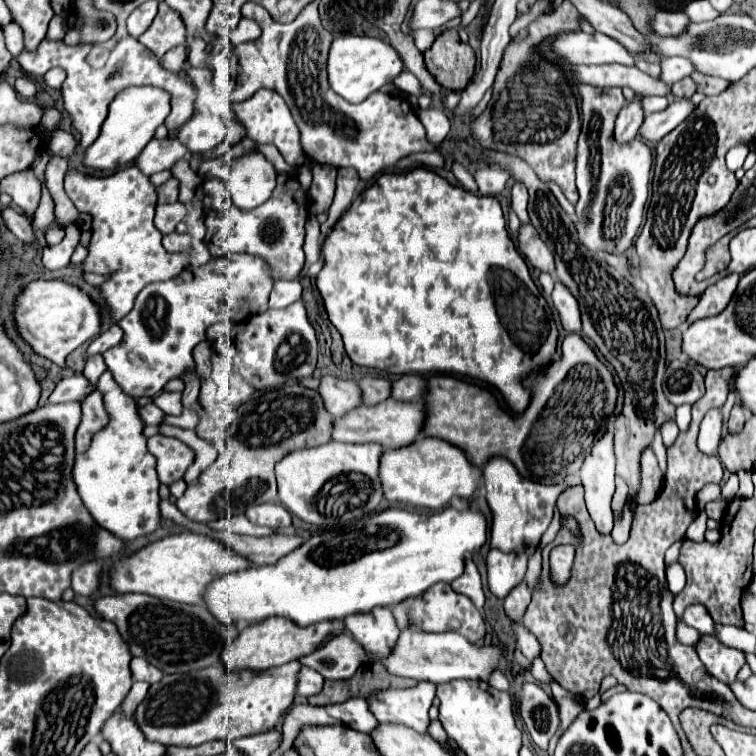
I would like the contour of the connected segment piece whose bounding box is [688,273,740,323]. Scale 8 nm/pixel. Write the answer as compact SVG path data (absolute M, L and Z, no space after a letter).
M730 273L730 275L722 277L720 281L716 281L714 285L710 285L704 291L704 295L700 297L700 303L696 305L696 309L690 313L688 323L694 323L696 319L702 319L702 317L710 317L710 315L720 313L730 303L730 299L732 299L732 295L736 291L738 279L740 279L740 275Z

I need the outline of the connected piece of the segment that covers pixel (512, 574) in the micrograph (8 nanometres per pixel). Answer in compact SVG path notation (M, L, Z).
M492 549L486 555L488 589L494 597L504 599L516 585L524 581L528 555L526 553L502 553Z

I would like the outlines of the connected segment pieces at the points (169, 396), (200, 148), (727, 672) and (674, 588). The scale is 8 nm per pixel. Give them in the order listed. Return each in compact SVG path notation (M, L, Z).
M162 393L154 399L154 403L166 413L166 415L180 415L182 413L182 403L180 403L180 393Z
M194 113L180 129L176 139L190 149L190 153L204 153L220 145L224 139L234 145L240 139L246 137L244 125L232 125L224 121L222 117L210 115L210 113Z
M704 635L700 639L700 643L696 645L696 653L698 653L700 661L704 663L706 671L712 677L720 679L722 683L734 681L740 667L746 663L742 651L724 647L724 643L720 643L716 637L708 637L708 635Z
M676 561L676 563L670 563L668 567L666 567L666 577L668 577L668 587L670 587L670 591L676 595L676 593L680 593L682 591L682 587L684 587L684 583L686 583L686 577L684 577L684 569L682 569L682 565Z

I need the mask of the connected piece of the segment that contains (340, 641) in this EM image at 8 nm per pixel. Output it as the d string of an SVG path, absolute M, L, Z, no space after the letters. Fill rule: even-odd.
M340 633L298 661L316 669L324 679L348 679L364 661L368 661L368 655L352 635Z

